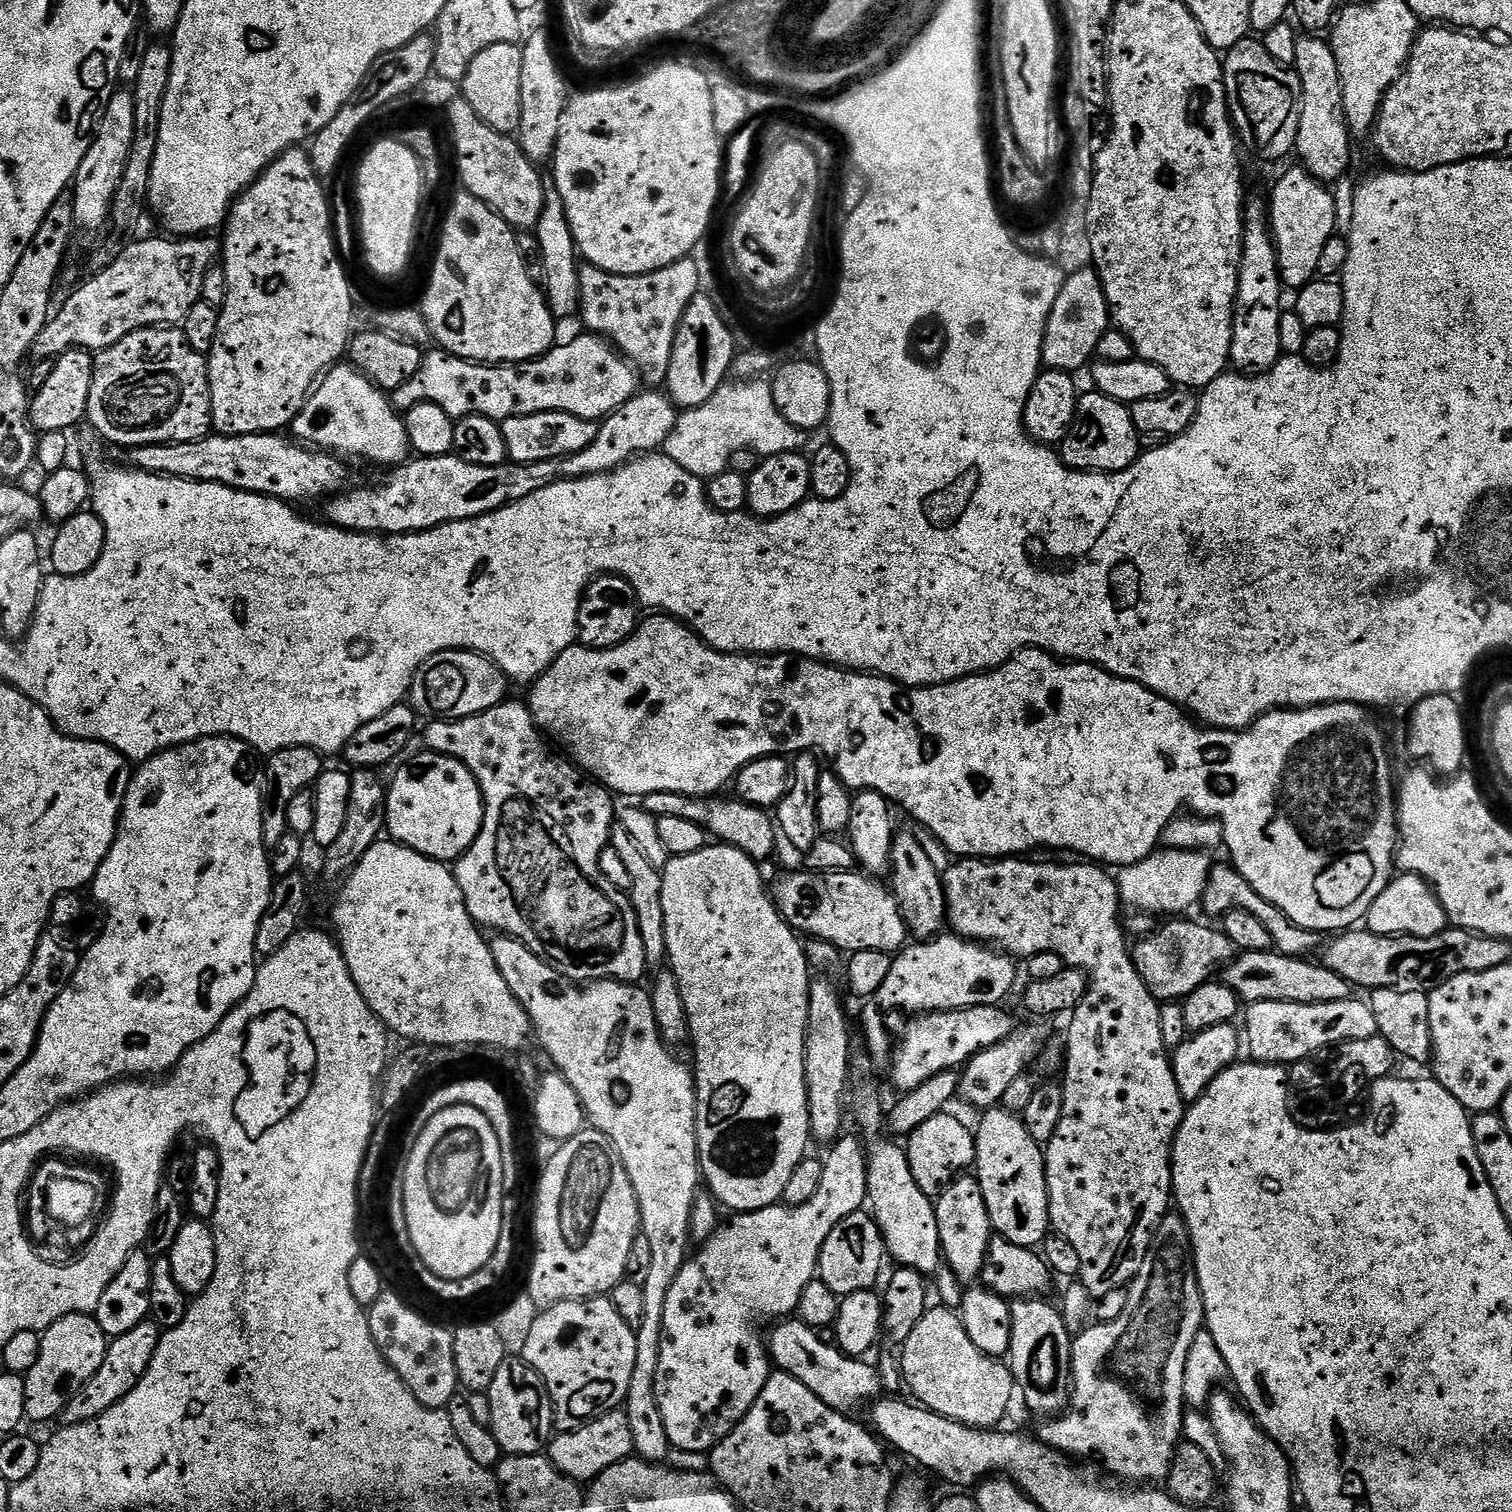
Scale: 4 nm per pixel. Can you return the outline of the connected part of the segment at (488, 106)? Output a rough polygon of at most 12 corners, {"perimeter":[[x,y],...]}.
{"perimeter":[[486,46],[462,99],[496,132],[522,118],[522,47]]}

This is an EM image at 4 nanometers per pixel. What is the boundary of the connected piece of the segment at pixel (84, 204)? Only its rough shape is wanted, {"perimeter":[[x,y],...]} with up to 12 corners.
{"perimeter":[[134,98],[100,114],[70,192],[76,224],[109,223],[133,146]]}

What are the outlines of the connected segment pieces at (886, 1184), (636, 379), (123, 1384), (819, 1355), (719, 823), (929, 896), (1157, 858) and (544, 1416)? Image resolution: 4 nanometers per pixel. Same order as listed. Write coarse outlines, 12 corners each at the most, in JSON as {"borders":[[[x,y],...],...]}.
{"borders":[[[853,1051],[850,1112],[866,1140],[870,1215],[897,1265],[942,1264],[933,1197],[879,1140],[872,1060]],[[603,336],[535,360],[429,351],[390,399],[455,421],[565,412],[600,422],[637,395]],[[147,1319],[115,1337],[63,1423],[97,1420],[146,1374],[161,1335]],[[799,1318],[770,1340],[771,1363],[837,1410],[881,1395],[879,1371]],[[677,792],[643,797],[654,817],[698,817],[709,837],[757,862],[776,851],[765,809],[712,798],[699,808]],[[920,840],[892,842],[890,891],[917,941],[948,914],[941,869]],[[1157,850],[1115,877],[1144,914],[1184,914],[1214,868],[1203,851]],[[505,1358],[486,1394],[501,1453],[543,1453],[554,1409],[543,1378]]]}

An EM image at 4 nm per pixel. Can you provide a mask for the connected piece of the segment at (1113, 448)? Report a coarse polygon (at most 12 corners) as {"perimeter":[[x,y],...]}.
{"perimeter":[[1095,390],[1076,401],[1065,464],[1127,472],[1141,455],[1129,405]]}

